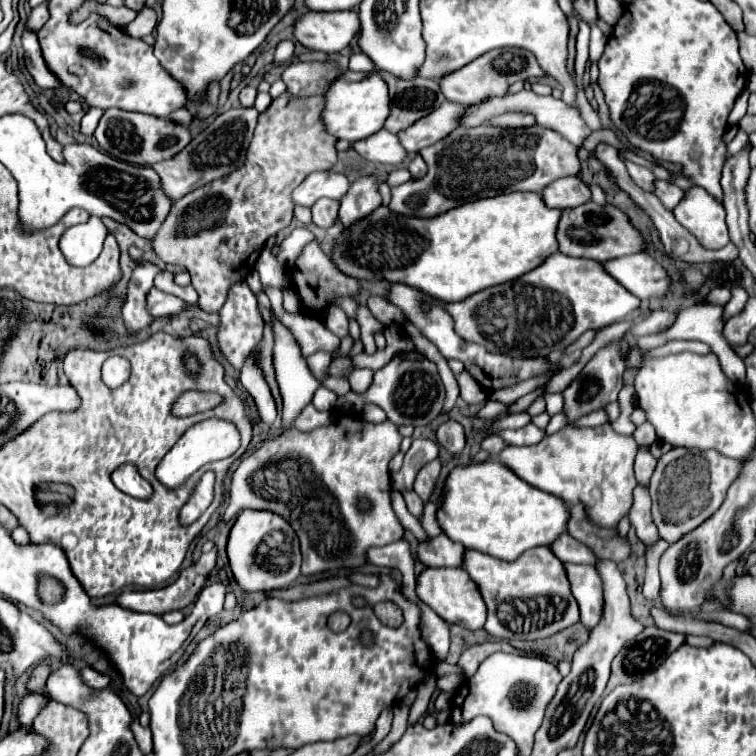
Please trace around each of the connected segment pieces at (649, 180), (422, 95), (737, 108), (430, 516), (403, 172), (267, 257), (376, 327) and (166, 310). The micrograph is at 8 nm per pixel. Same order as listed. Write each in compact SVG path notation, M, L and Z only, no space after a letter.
M627 162L627 172L633 178L633 182L643 188L645 192L653 192L655 190L655 174L643 166L637 166L633 162Z
M377 72L385 84L389 86L391 98L391 114L385 122L389 132L399 132L411 126L415 120L431 114L439 108L445 98L439 92L439 84L429 78L415 78L411 82L395 80L395 76L387 76L387 72Z
M743 90L741 94L739 94L739 98L737 98L737 102L735 102L735 106L733 106L733 110L731 110L731 116L729 116L729 124L737 124L739 122L739 118L745 114L745 110L747 110L747 98L749 98L749 90Z
M425 502L423 504L423 514L421 514L421 526L429 536L439 536L443 532L439 532L439 526L435 524L435 504L433 502Z
M399 168L399 170L395 170L395 172L389 174L387 184L393 188L393 186L399 186L399 184L403 184L403 182L407 182L407 180L411 180L409 170L407 170L407 168Z
M265 248L255 264L255 270L259 272L259 278L261 278L261 284L263 284L263 290L267 288L283 288L283 266L279 266L279 262L275 260L275 256L271 254L269 248Z
M359 306L357 310L357 322L361 324L361 340L363 340L363 346L365 346L365 352L371 354L375 352L375 342L373 342L373 336L377 332L383 332L385 326L365 308L365 306Z
M153 288L147 296L147 308L155 318L165 318L165 316L179 314L179 312L187 310L187 306L189 304L185 300L181 300L177 296L171 296L171 294L165 294L157 288Z

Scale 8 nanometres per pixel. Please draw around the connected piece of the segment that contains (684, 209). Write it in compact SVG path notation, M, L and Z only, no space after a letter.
M695 186L673 210L677 222L687 228L703 248L719 250L729 242L725 208L705 188Z

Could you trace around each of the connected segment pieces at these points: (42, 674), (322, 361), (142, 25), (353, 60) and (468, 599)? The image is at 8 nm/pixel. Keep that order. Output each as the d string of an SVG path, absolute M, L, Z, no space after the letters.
M39 664L33 668L29 680L27 680L26 687L32 693L43 692L46 688L46 681L49 677L50 667L45 664Z
M323 350L307 356L307 364L309 364L311 372L317 376L317 380L323 380L323 372L325 372L327 364L331 362L331 358L333 358L333 356L331 356L329 352L323 352Z
M145 6L139 12L139 16L131 24L125 26L125 32L135 36L135 38L143 38L143 36L147 36L147 34L151 34L155 30L155 24L157 24L157 14L151 8Z
M357 52L349 58L349 70L355 72L373 72L375 68L371 66L371 60L367 60L367 56L363 56L363 52Z
M425 568L417 576L415 588L419 600L433 608L445 622L459 624L469 630L479 630L485 624L485 604L475 588L475 582L463 572L463 568Z

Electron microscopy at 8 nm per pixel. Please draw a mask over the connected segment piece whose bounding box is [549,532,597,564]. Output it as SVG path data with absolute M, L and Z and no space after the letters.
M565 532L555 542L551 542L549 548L561 562L573 562L573 564L595 564L597 562L597 556L585 544L579 544L575 538L571 538Z

